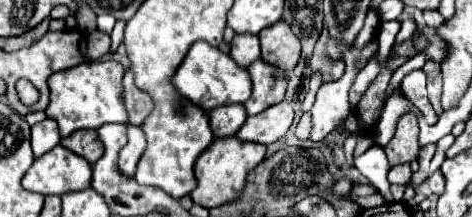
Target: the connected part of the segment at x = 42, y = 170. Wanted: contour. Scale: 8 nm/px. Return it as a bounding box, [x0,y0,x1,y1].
[22,145,92,195]

